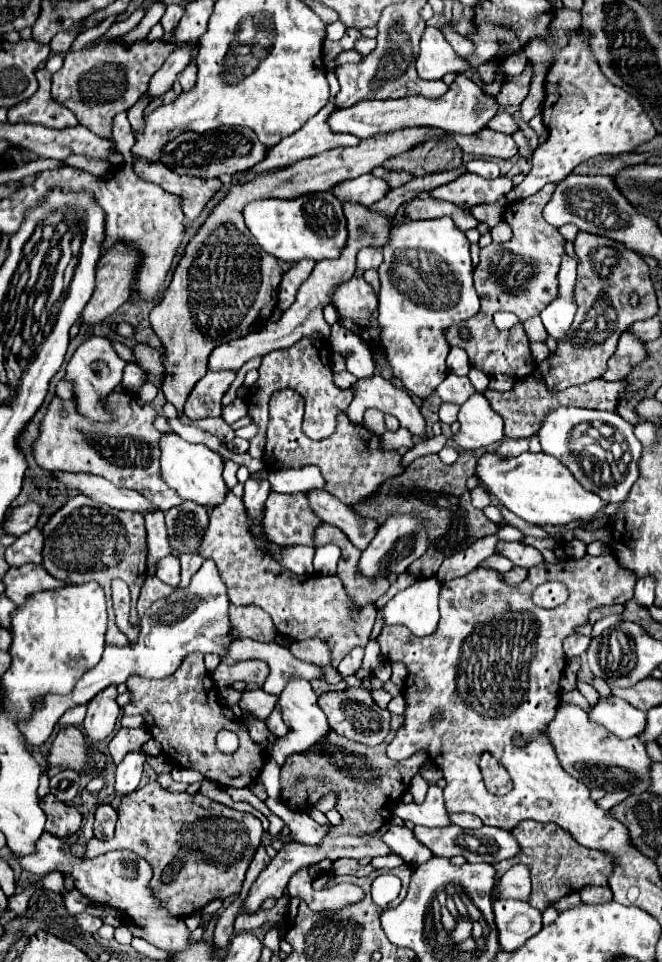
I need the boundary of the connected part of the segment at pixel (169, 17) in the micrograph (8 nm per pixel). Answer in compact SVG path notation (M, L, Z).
M168 4L166 14L164 14L162 20L160 20L162 26L164 26L164 36L162 36L162 40L174 42L174 38L172 38L172 30L174 30L176 24L180 22L182 14L184 14L184 8L182 8L182 6L178 6L178 4Z

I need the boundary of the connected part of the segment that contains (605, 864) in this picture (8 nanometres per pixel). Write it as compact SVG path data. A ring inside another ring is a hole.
M524 820L514 826L514 836L520 844L520 854L512 860L496 862L496 882L504 875L504 872L514 864L526 864L530 868L530 880L532 880L532 894L530 904L538 910L546 910L552 902L560 900L566 894L572 894L574 890L582 890L584 886L608 886L608 880L612 876L614 858L608 852L586 848L578 844L572 834L556 824L540 824L534 820Z

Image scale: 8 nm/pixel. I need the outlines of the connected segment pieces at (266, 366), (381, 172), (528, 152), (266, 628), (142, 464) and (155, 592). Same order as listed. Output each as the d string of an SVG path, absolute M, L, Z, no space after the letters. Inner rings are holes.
M302 338L296 342L296 346L290 346L288 350L274 350L272 354L266 354L260 366L260 378L246 394L248 404L248 416L254 418L254 424L260 426L260 432L250 440L248 454L252 458L260 458L264 452L264 440L266 440L266 424L268 424L268 402L274 394L274 390L292 388L306 400L306 414L304 414L304 434L312 440L328 438L336 428L336 414L340 410L348 408L348 402L352 402L352 390L336 388L332 382L332 370L330 364L322 356L322 346L314 346L312 338Z
M378 168L376 172L372 172L374 176L382 176L384 180L388 180L388 184L392 186L392 188L398 188L398 186L402 186L402 184L406 184L406 182L410 182L412 180L412 174L406 174L406 172L400 172L400 170L384 170L384 168Z
M518 130L512 135L512 137L519 147L520 157L530 161L534 150L529 145L527 139L524 137L523 132Z
M230 604L230 634L232 638L252 638L258 642L274 642L276 628L272 618L260 606Z
M114 390L108 394L108 398L104 398L104 410L108 410L112 420L94 422L76 410L74 400L62 400L60 396L54 396L48 404L46 416L40 422L40 434L32 444L38 466L46 470L98 474L116 486L144 494L144 498L164 512L172 506L178 506L182 498L160 478L160 450L156 446L160 432L152 426L156 410L148 404L140 404L136 396L124 390ZM64 410L66 416L62 416Z
M148 576L144 586L142 586L140 598L138 598L138 616L142 618L144 612L152 606L152 602L156 602L160 596L168 596L172 592L174 592L174 588L170 584L158 580L156 576Z

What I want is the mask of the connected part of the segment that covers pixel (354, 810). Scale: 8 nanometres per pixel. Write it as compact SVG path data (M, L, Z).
M330 732L328 738L320 742L316 750L310 750L308 754L302 754L302 756L296 754L284 762L282 776L280 776L280 784L282 784L280 800L292 810L310 812L322 796L334 792L338 796L336 808L342 814L342 822L337 826L332 826L330 836L358 836L366 832L368 834L376 832L380 826L388 822L394 810L394 800L398 806L404 790L408 790L410 786L412 776L420 772L420 762L428 758L428 754L420 750L420 754L414 754L412 758L404 762L390 760L386 754L386 746L390 744L392 738L394 736L388 734L380 746L368 748L364 744L346 740L338 736L336 732Z

